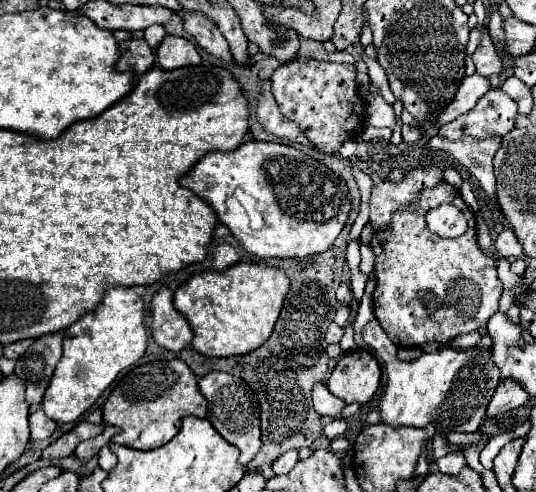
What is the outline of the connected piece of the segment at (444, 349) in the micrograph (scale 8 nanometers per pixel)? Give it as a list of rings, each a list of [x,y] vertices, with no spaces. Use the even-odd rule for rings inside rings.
[[[369,321],[363,329],[363,339],[385,365],[389,377],[379,401],[379,415],[383,425],[423,429],[431,423],[443,437],[453,431],[479,429],[485,419],[487,403],[499,385],[499,369],[491,359],[491,349],[479,355],[475,353],[475,347],[469,347],[467,351],[455,351],[443,343],[437,353],[423,353],[415,361],[399,361],[395,355],[397,347],[391,343],[379,323]]]

